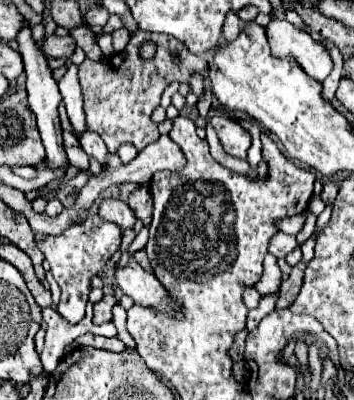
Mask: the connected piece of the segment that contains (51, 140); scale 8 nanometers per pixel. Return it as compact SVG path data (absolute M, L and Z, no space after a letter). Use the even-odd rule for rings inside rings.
M30 26L24 28L18 34L18 44L20 44L22 60L24 60L24 72L28 76L28 80L26 80L28 106L30 106L30 110L34 110L34 114L38 118L38 130L40 130L40 136L42 136L42 144L46 148L46 164L48 164L50 170L56 170L56 168L64 168L66 170L70 166L70 162L68 162L64 146L62 146L62 128L60 128L60 116L58 116L58 106L62 102L62 96L60 96L58 84L54 82L52 72L48 68L48 58L38 50L38 44L32 42Z

